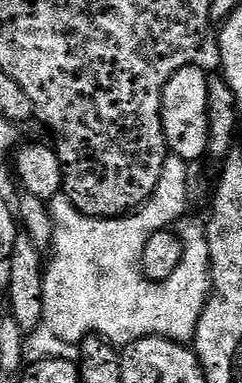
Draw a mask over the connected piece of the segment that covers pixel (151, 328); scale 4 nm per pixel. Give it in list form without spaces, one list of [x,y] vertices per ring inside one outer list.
[[[59,194],[48,202],[53,219],[53,235],[49,246],[51,261],[43,269],[43,325],[59,341],[82,342],[84,337],[98,335],[104,341],[122,347],[142,337],[168,337],[170,341],[187,343],[194,338],[195,324],[207,306],[211,288],[211,260],[207,230],[202,224],[183,219],[177,232],[183,244],[181,263],[164,281],[148,281],[143,275],[139,249],[130,240],[130,225],[122,217],[91,217],[77,211],[66,196]]]

